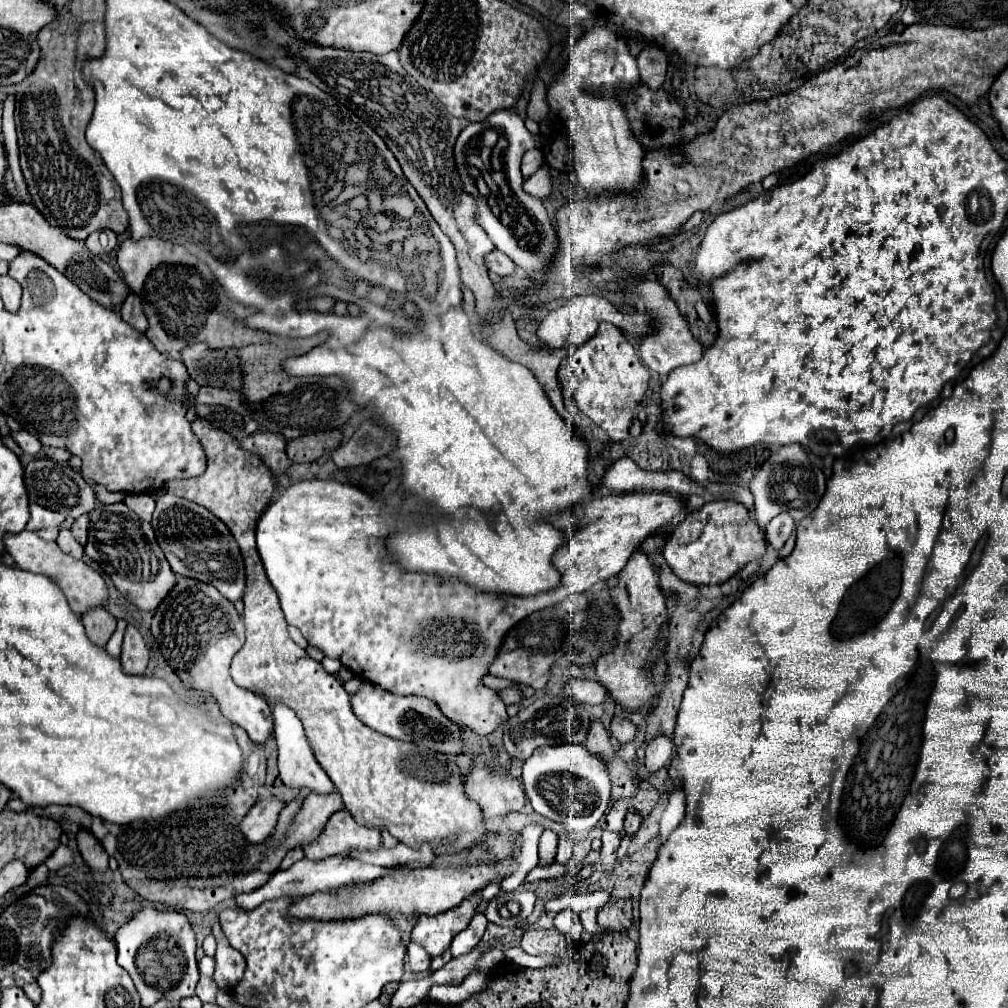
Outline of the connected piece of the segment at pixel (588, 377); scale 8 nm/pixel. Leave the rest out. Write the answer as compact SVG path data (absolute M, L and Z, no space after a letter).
M599 323L597 333L589 339L589 345L585 345L585 353L573 353L569 363L579 381L579 387L573 393L577 407L591 417L611 441L623 441L629 435L635 407L643 399L649 381L649 369L641 363L633 345L625 339L619 327Z

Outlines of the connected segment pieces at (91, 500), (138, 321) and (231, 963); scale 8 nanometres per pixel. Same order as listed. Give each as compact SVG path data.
M37 457L25 467L25 487L29 493L29 501L51 511L63 511L73 519L79 515L87 515L95 507L95 491L81 477L81 473L67 463L55 463L49 457Z
M129 295L125 299L125 303L121 305L121 317L123 321L127 321L131 327L135 327L137 331L145 333L147 331L147 319L143 315L143 309L141 309L141 301L137 295Z
M219 923L213 925L213 935L217 939L217 953L215 953L215 983L223 991L233 991L237 983L243 979L245 973L245 959L229 945L227 937L223 935Z

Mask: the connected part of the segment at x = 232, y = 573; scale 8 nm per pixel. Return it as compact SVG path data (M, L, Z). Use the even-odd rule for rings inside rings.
M165 493L161 499L157 499L151 525L155 529L161 551L165 553L171 569L177 575L211 583L213 587L219 589L219 593L225 599L231 599L231 603L243 599L245 567L243 567L243 557L239 553L237 541L233 539L227 525L221 519L217 519L209 509L193 501Z

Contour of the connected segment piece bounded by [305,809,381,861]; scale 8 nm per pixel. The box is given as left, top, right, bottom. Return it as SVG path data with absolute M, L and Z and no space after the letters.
M347 809L337 811L325 825L323 833L305 847L305 857L321 861L349 851L377 851L381 847L381 831L357 825Z

